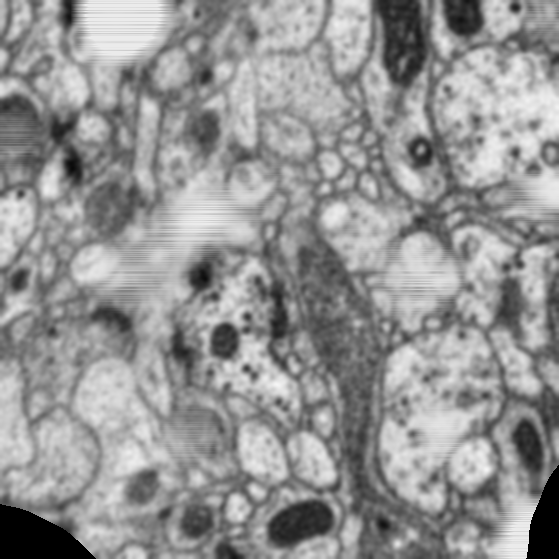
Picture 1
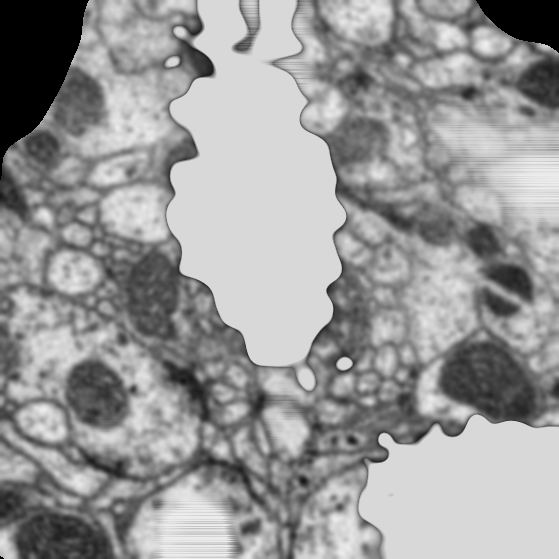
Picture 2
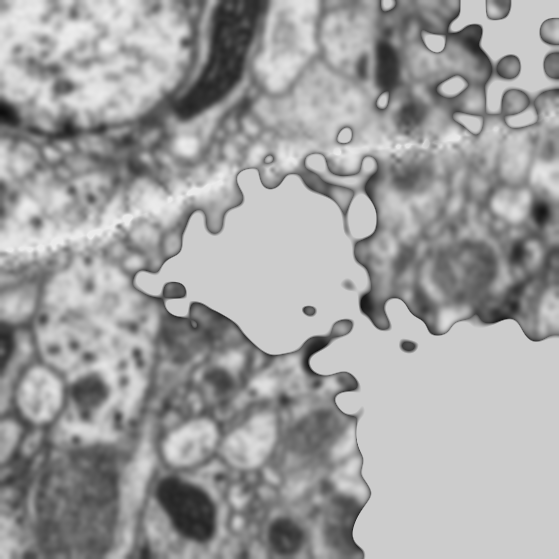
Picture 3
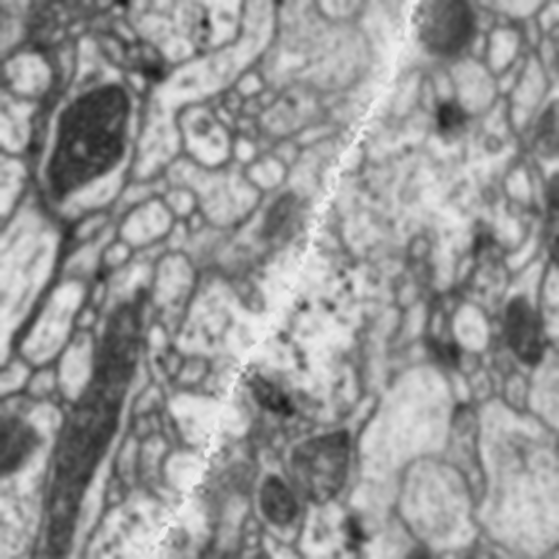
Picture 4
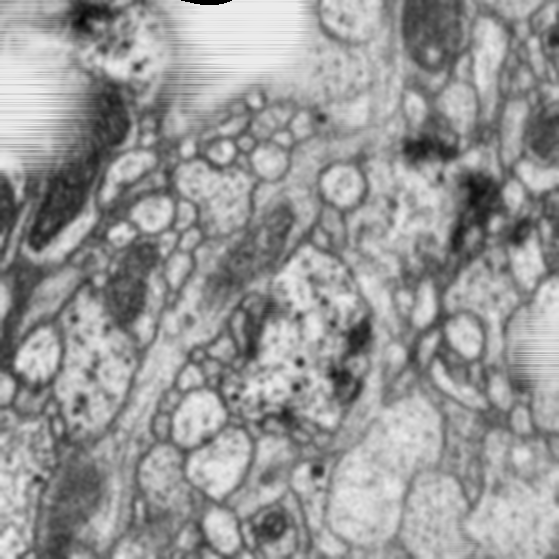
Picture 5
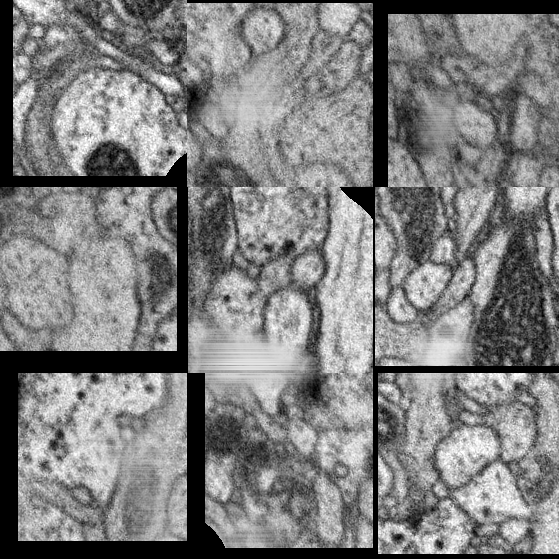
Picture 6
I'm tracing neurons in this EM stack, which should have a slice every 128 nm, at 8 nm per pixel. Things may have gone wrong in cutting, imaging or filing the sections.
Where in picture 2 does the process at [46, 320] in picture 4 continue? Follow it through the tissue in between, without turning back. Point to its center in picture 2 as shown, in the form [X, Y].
[44, 421]

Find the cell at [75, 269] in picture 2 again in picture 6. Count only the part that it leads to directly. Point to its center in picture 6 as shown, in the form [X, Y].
[491, 496]

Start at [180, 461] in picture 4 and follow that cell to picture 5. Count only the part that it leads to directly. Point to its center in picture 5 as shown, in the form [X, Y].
[217, 469]

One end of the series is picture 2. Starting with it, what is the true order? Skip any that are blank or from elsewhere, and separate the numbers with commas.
2, 3, 1, 5, 6, 4

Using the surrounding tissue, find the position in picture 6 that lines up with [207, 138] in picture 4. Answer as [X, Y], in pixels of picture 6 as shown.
[39, 10]

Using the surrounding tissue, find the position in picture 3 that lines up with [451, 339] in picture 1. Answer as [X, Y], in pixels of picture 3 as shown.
[105, 273]

